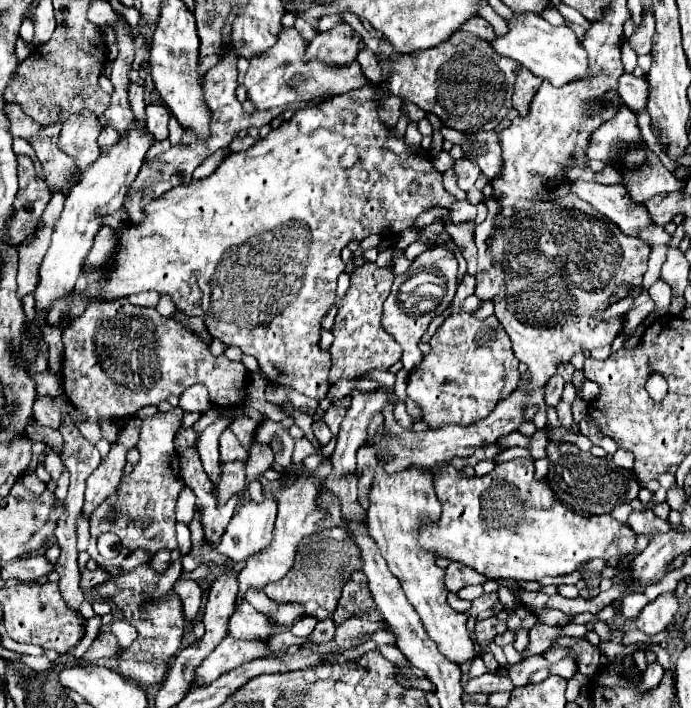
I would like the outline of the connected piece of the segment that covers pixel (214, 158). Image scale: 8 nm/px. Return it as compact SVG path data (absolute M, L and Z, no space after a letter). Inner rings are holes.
M221 148L216 151L213 155L208 157L195 171L193 172L193 179L199 180L209 176L215 169L219 166L219 164L223 161L223 159L229 154L228 148Z

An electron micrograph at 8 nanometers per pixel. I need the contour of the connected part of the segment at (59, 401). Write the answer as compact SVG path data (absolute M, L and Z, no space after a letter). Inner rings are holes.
M37 397L33 405L33 415L39 425L59 429L63 415L69 415L71 403L63 397Z

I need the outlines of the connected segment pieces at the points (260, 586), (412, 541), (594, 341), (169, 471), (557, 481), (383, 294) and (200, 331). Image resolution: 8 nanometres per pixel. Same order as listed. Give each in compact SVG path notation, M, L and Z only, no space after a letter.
M299 479L299 483L291 483L291 487L283 487L283 491L279 491L279 513L277 513L277 521L275 521L275 529L273 529L273 539L271 539L267 549L249 557L243 571L239 573L237 605L243 603L243 595L249 589L263 591L269 583L283 579L291 571L301 539L305 539L313 533L319 533L323 529L331 529L331 527L345 529L347 527L345 519L341 517L339 505L331 505L327 511L315 509L321 485L323 485L323 481L319 481L319 479Z
M409 467L399 475L383 475L375 471L375 483L369 493L371 505L365 515L365 529L375 539L381 555L385 557L391 573L397 575L401 587L407 595L407 601L419 613L427 635L437 643L439 651L455 663L471 661L475 653L475 643L469 637L465 621L469 613L457 613L447 603L447 587L445 587L445 569L437 565L437 557L433 551L427 551L419 545L421 527L439 523L441 503L433 491L433 477L429 471Z
M553 199L553 201L543 201L539 205L535 205L535 209L529 211L523 211L521 217L511 223L503 223L503 227L499 227L499 231L495 231L495 243L491 247L485 249L485 243L487 239L491 237L491 227L493 227L493 219L491 215L495 213L495 207L499 207L495 201L489 201L489 215L487 219L475 229L475 243L477 243L477 249L479 249L479 269L477 269L477 289L475 289L475 295L481 297L481 299L495 299L495 315L501 319L507 335L511 337L511 343L513 343L513 351L515 355L519 357L519 361L523 361L527 367L529 367L529 381L531 381L531 387L541 387L549 381L549 377L553 377L557 373L557 365L559 363L567 363L575 353L585 353L585 351L593 351L593 349L599 349L599 347L609 347L613 343L613 339L621 333L623 329L623 317L611 317L611 319L599 319L597 315L605 313L609 307L611 307L611 295L619 289L619 287L629 287L631 291L641 287L643 285L643 275L647 271L647 261L649 261L649 253L651 253L651 247L635 237L627 237L623 235L623 231L611 223L609 219L601 219L601 225L589 225L585 219L583 213L579 213L575 219L573 215L571 217L565 217L565 209L555 209L559 207L559 199Z
M173 409L167 413L159 413L157 417L143 419L139 451L141 459L133 467L131 475L123 477L117 493L101 503L97 511L91 515L91 543L89 557L99 563L99 567L107 569L115 575L115 561L105 561L97 551L97 537L105 531L115 533L121 539L121 553L129 555L135 549L147 549L149 553L157 553L159 549L175 549L175 503L179 491L183 487L183 479L179 477L179 455L175 453L173 439L181 427L183 411Z
M549 443L547 455L551 459L549 465L549 483L551 489L557 493L557 497L575 507L577 511L587 511L591 515L603 515L611 513L613 507L619 503L627 503L637 499L639 483L633 477L631 471L619 471L617 465L613 467L613 461L607 461L607 457L595 457L589 451L581 451L573 443Z
M363 263L351 273L351 287L343 297L341 309L335 317L335 327L331 331L335 335L335 341L329 349L329 383L337 383L339 379L355 379L357 375L363 375L369 369L387 369L401 359L399 343L381 325L383 303L389 297L393 279L395 277L391 269L381 269L375 263Z
M175 309L173 319L175 319L177 323L181 323L189 333L197 335L197 337L207 345L207 347L211 345L213 337L211 337L211 333L209 333L209 329L207 329L207 325L205 325L203 319L199 319L199 317L189 317L189 315L185 315L185 313L179 311L179 309Z

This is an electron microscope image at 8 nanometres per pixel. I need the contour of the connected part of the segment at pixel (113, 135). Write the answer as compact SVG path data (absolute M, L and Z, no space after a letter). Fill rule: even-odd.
M109 125L103 127L101 133L99 133L99 147L101 147L101 151L113 147L117 143L117 139L119 139L119 133L113 127L109 127Z

